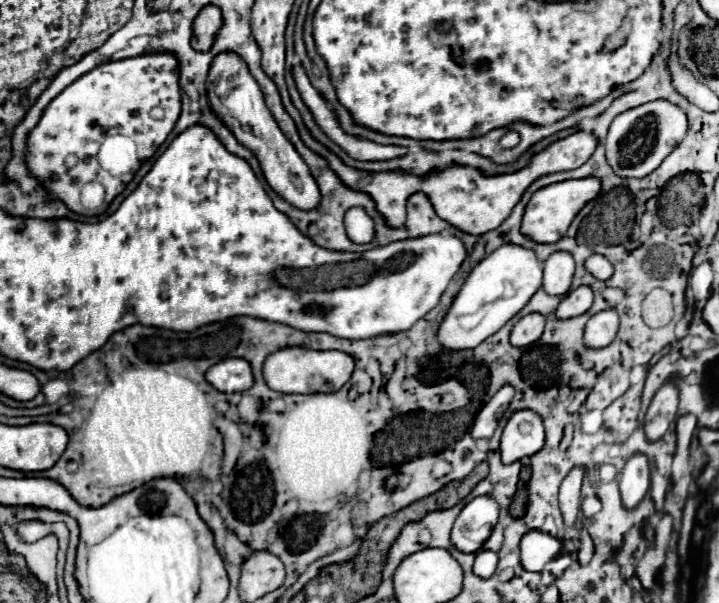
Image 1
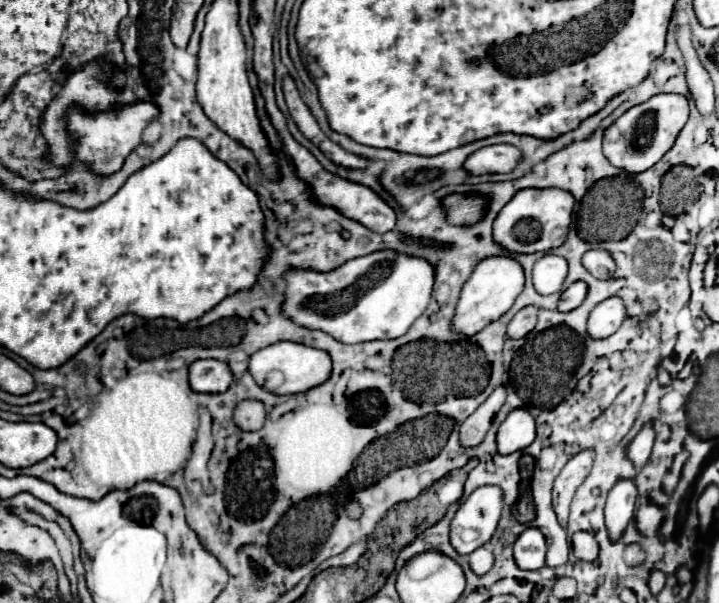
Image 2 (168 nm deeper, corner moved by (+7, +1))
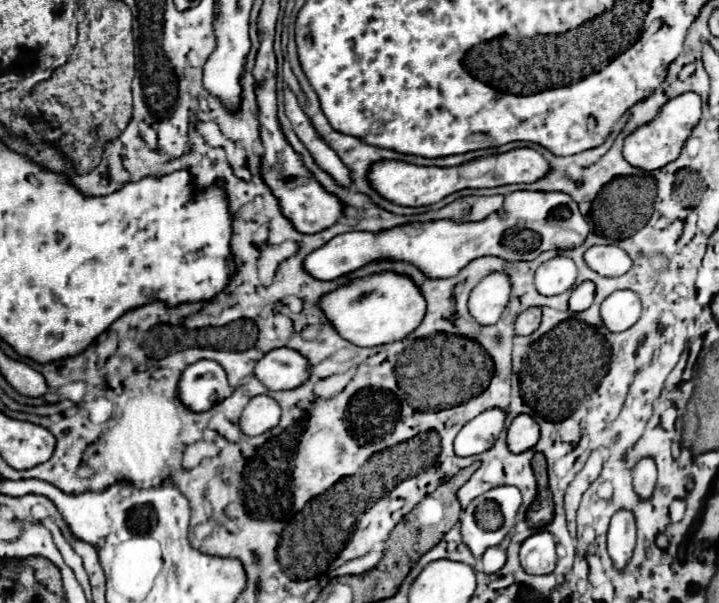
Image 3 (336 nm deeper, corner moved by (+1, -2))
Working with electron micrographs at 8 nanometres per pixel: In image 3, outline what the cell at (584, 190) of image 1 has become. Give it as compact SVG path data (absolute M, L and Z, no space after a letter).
M513 192L505 196L499 212L481 222L417 222L403 224L379 234L347 232L329 240L305 258L305 270L319 280L335 280L355 272L373 260L405 260L421 268L431 278L455 276L467 262L479 256L499 256L505 260L535 260L547 250L577 248L589 234L589 224L581 216L577 202L563 192Z

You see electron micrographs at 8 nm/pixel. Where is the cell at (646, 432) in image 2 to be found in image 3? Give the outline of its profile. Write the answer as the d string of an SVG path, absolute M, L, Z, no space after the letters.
M647 456L641 458L635 466L633 466L633 488L641 498L649 498L653 488L655 488L655 478L657 478L657 468L655 462Z

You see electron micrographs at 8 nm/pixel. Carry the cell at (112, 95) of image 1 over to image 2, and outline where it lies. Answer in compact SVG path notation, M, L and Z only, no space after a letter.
M139 101L135 105L127 105L127 107L117 107L117 109L109 109L97 115L89 115L83 111L71 111L69 115L69 125L67 129L71 131L73 139L77 141L75 149L77 149L77 157L85 163L91 165L91 169L95 173L101 175L109 175L121 169L125 157L137 147L141 145L141 133L143 129L159 115L155 105L149 105L145 101Z

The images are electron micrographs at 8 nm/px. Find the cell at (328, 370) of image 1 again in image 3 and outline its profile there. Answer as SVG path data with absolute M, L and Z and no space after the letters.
M275 348L255 364L255 376L269 390L295 390L309 380L311 364L291 348Z

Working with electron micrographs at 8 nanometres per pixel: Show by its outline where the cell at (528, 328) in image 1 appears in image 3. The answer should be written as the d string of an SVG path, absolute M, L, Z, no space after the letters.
M527 308L517 316L515 332L519 336L529 336L539 328L539 324L541 324L541 308Z

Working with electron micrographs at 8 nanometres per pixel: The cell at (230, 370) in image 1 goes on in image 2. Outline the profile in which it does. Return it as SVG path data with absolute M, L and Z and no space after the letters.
M199 359L189 365L189 387L195 393L223 393L233 383L233 375L223 361Z

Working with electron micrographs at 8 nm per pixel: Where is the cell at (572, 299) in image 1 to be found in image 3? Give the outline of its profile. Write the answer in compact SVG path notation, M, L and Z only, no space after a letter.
M583 282L577 288L573 288L571 298L569 298L569 310L571 312L583 312L593 304L593 298L595 298L595 284Z

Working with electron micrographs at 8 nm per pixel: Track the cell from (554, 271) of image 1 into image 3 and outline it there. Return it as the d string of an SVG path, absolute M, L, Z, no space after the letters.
M555 256L537 268L535 286L539 294L555 296L573 288L575 278L577 278L575 262L565 256Z

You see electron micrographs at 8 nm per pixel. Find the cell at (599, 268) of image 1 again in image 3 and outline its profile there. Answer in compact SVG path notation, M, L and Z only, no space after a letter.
M615 244L609 246L591 246L585 252L585 262L591 270L601 276L617 278L623 276L631 268L631 258Z

